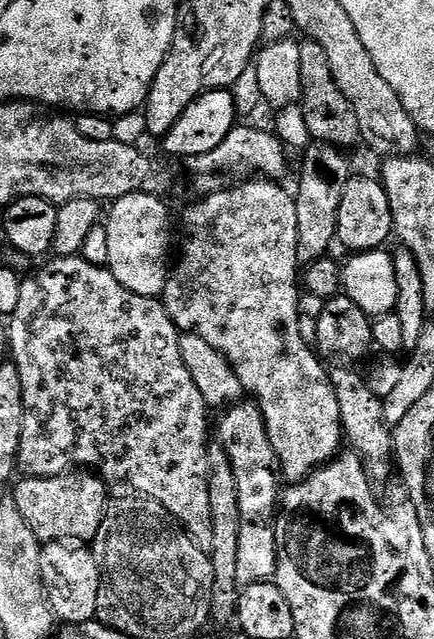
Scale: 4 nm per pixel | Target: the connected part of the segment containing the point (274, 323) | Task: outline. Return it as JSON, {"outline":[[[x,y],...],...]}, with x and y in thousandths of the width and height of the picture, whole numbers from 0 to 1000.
{"outline":[[[581,282],[454,313],[454,318],[426,335],[426,380],[417,385],[417,405],[410,407],[408,418],[403,418],[403,410],[394,423],[394,432],[382,438],[376,477],[380,487],[389,490],[389,499],[408,509],[417,523],[447,523],[468,532],[477,532],[477,538],[486,538],[486,545],[505,549],[537,571],[541,588],[551,588],[567,618],[588,624],[588,632],[599,638],[601,649],[611,653],[615,682],[624,689],[624,701],[634,701],[645,740],[659,756],[673,757],[696,754],[700,748],[737,736],[749,725],[765,723],[770,717],[779,715],[783,704],[776,703],[783,701],[786,692],[790,698],[790,674],[786,671],[786,653],[781,651],[781,626],[772,620],[760,581],[756,577],[749,581],[740,574],[737,563],[742,565],[742,562],[733,559],[724,543],[703,532],[691,520],[698,484],[694,484],[696,455],[689,452],[689,423],[684,429],[684,416],[689,418],[684,402],[689,338],[684,336],[684,318],[677,305],[668,299],[664,304],[652,291],[645,283]]]}

